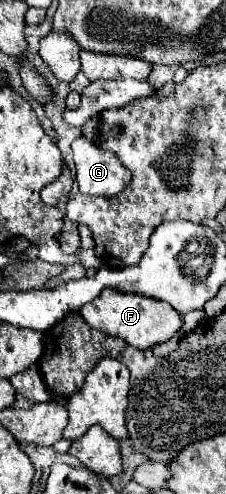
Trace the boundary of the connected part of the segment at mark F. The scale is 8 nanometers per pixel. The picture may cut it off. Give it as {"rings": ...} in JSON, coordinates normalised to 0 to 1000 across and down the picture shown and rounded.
{"rings":[[[456,583],[456,591],[412,611],[367,615],[350,632],[403,664],[429,664],[491,680],[527,680],[597,704],[668,704],[686,696],[721,696],[748,684],[765,684],[810,656],[801,636],[748,615],[615,595],[553,595],[500,583]]]}

